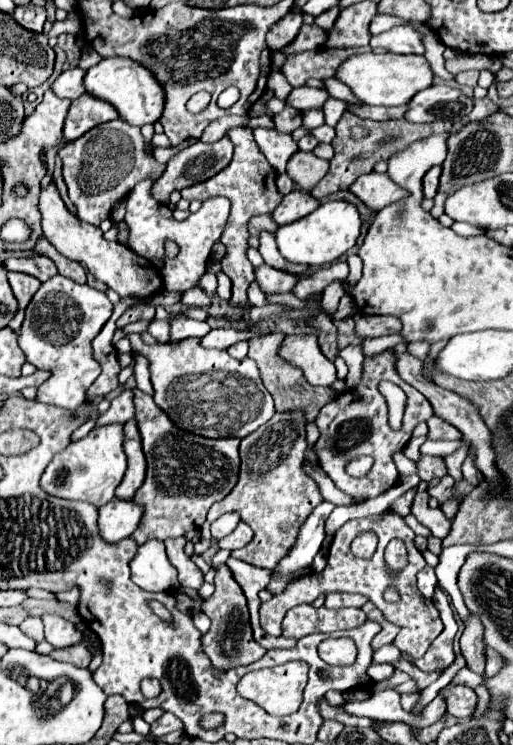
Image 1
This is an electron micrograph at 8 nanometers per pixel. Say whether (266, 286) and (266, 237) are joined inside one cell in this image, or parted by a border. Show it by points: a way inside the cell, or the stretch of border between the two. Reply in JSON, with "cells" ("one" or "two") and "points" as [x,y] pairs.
{"cells":"two","points":[[264,263],[270,264],[271,266],[273,266],[273,268],[278,268],[279,270],[290,272],[291,274],[297,275],[299,277]]}

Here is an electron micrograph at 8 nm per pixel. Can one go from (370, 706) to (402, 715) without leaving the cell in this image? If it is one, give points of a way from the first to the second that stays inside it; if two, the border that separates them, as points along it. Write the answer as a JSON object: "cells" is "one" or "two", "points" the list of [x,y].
{"cells":"one","points":[[386,710]]}

